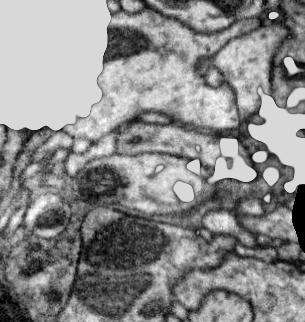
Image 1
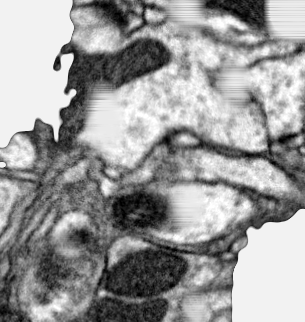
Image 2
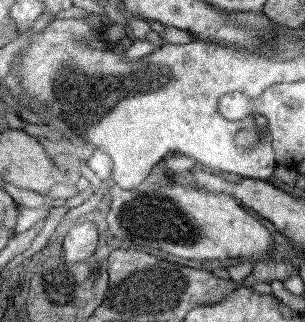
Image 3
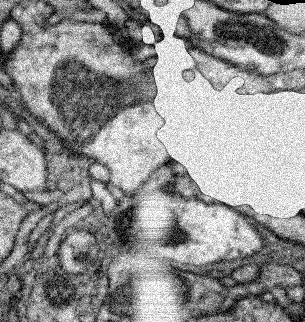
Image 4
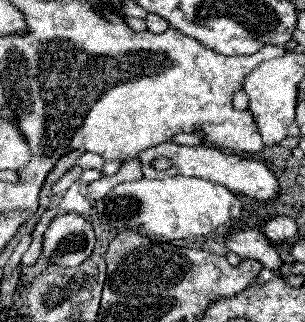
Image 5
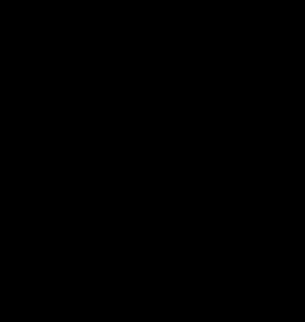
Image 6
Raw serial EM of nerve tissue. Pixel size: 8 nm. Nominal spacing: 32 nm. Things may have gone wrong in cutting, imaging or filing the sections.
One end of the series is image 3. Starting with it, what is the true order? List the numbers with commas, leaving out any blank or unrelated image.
3, 4, 2, 1, 5

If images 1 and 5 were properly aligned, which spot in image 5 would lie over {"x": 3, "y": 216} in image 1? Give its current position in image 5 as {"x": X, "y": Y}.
{"x": 26, "y": 237}

